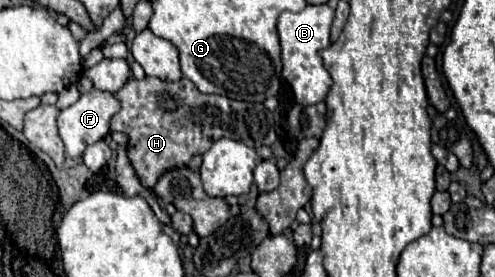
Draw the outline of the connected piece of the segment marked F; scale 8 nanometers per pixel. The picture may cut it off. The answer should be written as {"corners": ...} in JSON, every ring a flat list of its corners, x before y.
{"corners":[[92,89,92,91,84,93,74,105,60,111,58,131,60,131,62,143,66,147,66,155,80,157,88,145,104,139,110,133,110,119,118,111,120,111,120,101,116,101,116,95,108,93,108,91,100,91,100,89]]}

